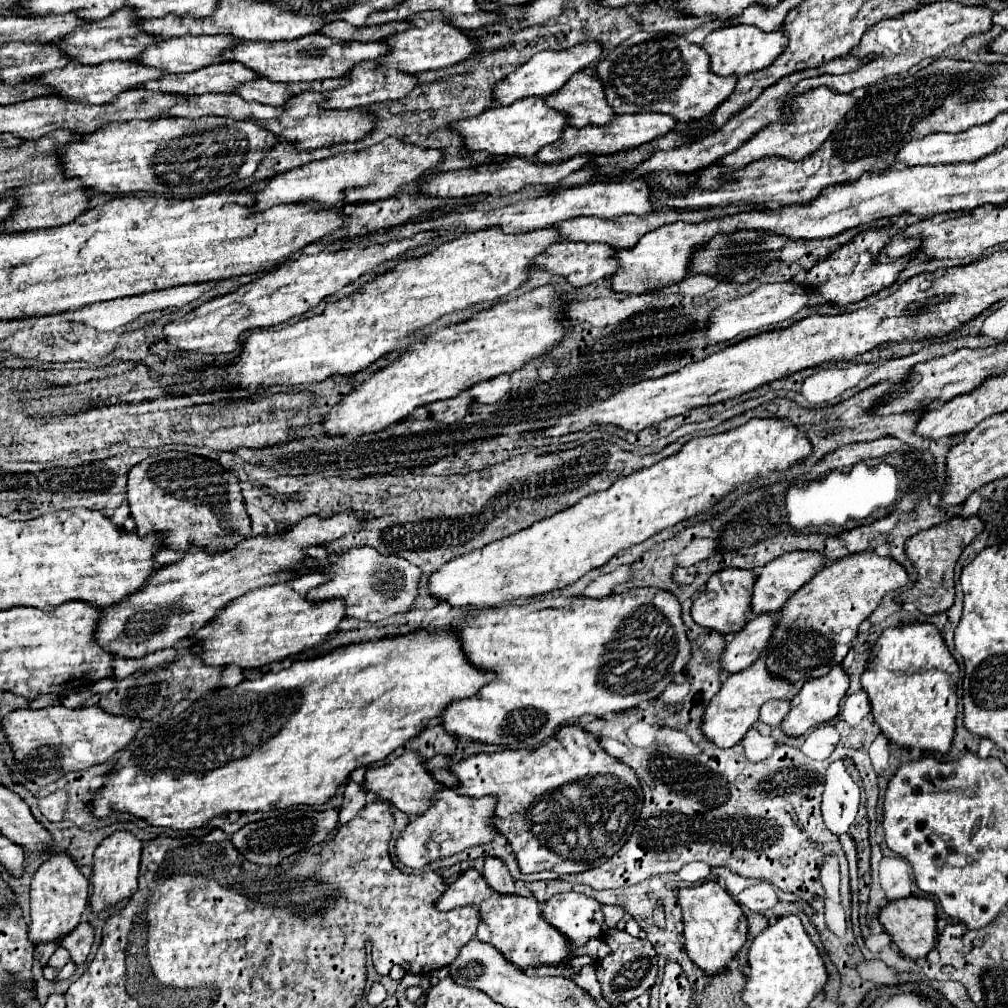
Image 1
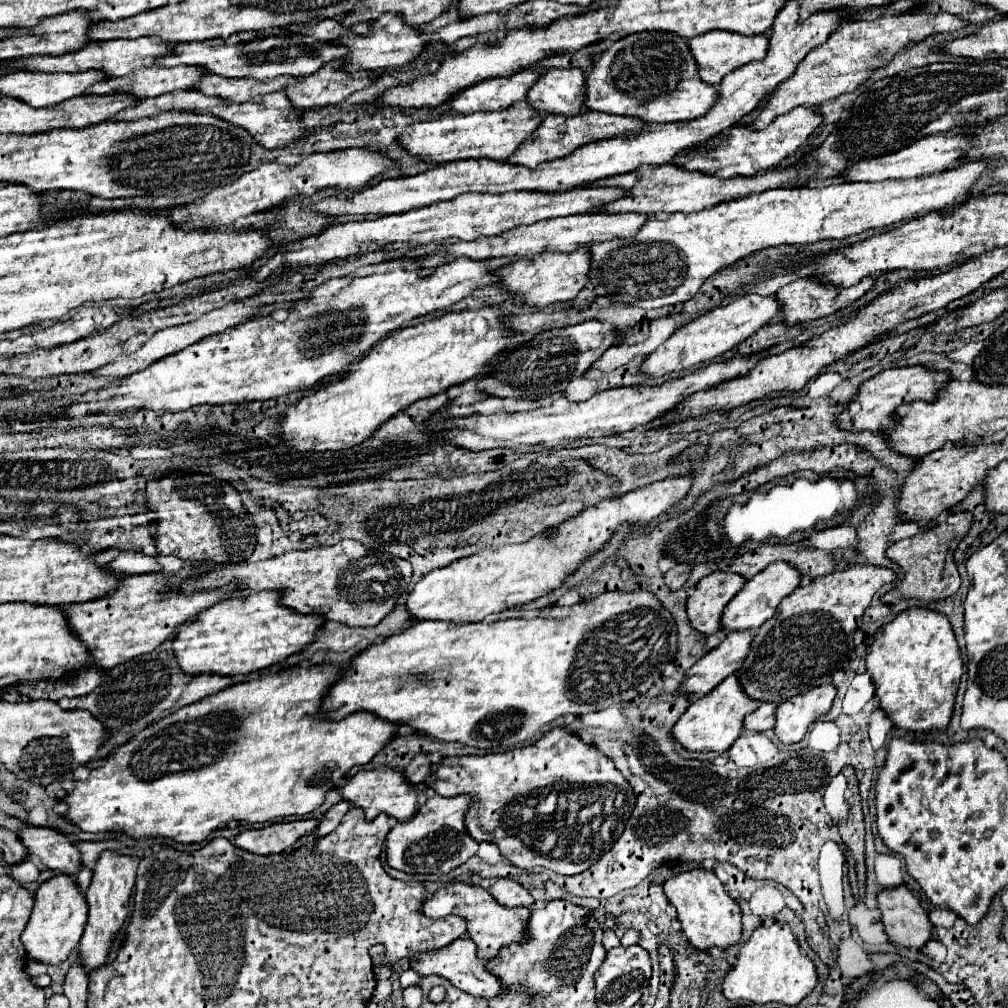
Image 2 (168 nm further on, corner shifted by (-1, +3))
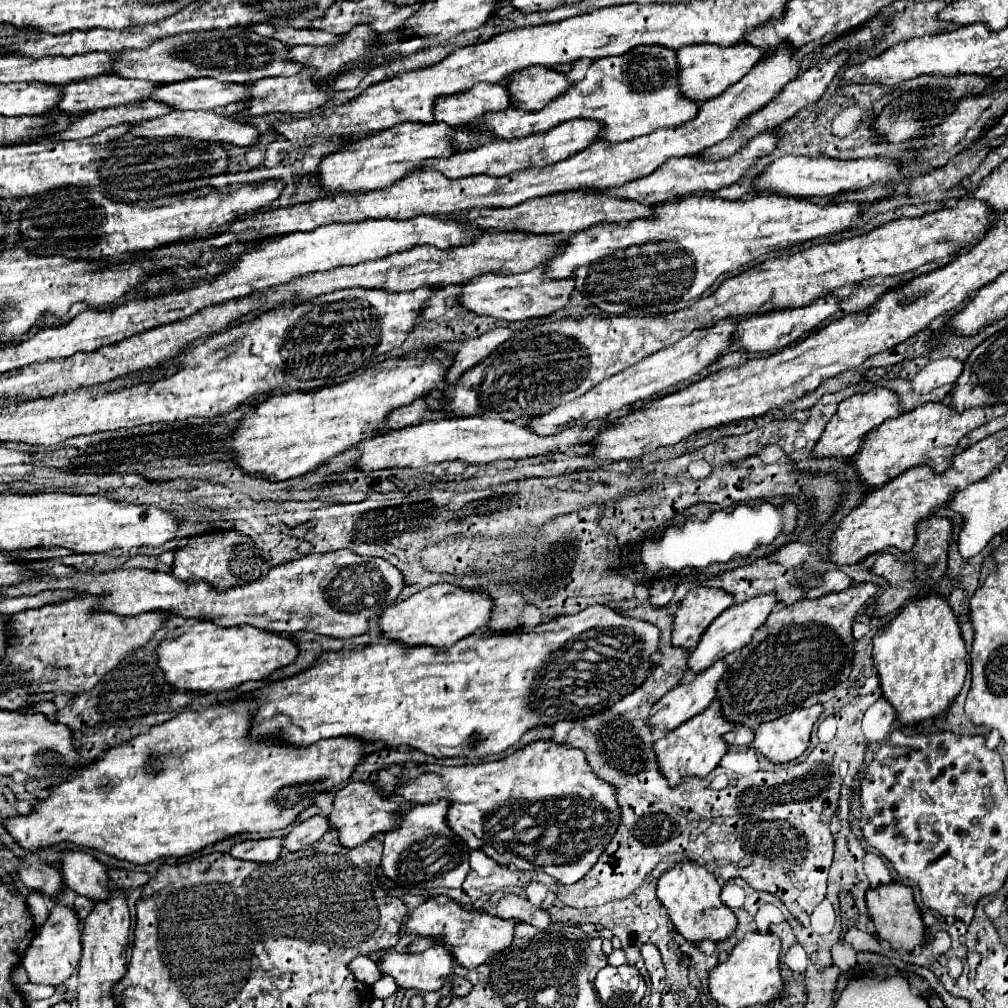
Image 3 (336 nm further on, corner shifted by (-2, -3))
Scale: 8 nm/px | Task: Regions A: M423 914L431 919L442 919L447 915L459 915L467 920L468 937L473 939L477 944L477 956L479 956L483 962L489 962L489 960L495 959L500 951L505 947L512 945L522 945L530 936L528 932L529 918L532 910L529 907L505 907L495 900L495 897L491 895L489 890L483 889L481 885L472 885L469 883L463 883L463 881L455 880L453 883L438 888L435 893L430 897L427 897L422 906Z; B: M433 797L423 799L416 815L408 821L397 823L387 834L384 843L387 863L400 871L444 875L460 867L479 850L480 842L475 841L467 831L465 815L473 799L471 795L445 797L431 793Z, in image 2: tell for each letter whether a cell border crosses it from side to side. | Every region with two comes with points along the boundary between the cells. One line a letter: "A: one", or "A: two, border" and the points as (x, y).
A: one
B: one

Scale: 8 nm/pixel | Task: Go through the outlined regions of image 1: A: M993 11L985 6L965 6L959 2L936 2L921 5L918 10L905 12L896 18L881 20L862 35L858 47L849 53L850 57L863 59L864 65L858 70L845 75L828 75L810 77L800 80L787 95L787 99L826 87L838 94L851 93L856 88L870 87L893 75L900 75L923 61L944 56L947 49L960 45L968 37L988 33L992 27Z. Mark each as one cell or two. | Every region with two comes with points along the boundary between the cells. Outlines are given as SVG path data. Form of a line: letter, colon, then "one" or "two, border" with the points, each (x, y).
A: one

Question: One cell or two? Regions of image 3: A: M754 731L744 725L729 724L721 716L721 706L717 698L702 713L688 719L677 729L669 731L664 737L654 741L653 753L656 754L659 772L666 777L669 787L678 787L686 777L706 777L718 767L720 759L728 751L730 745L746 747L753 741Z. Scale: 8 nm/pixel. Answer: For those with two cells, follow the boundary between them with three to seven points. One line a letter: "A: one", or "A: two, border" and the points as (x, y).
A: two, border (736, 726), (722, 737), (728, 746)

